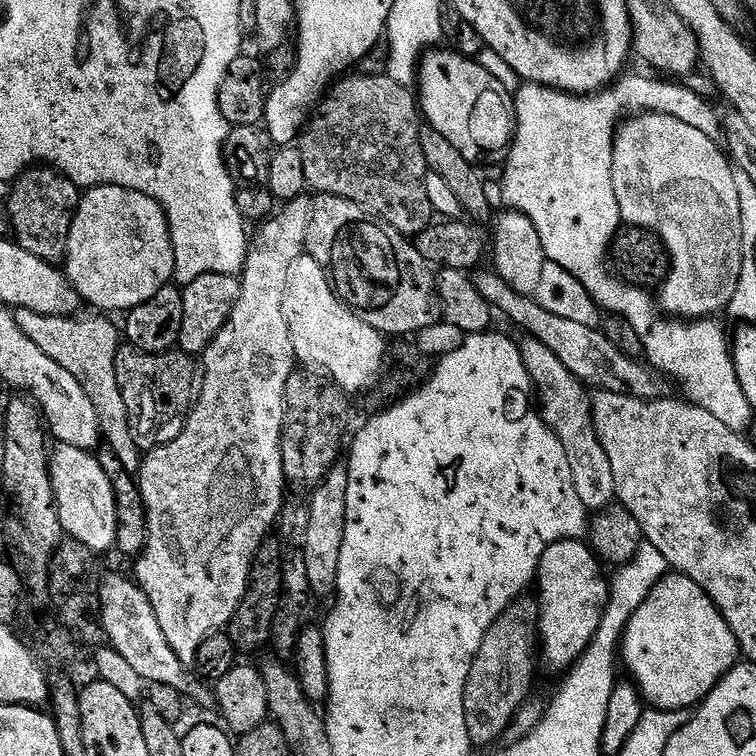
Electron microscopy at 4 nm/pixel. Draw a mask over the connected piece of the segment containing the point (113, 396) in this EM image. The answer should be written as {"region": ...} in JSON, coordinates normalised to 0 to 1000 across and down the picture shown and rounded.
{"region":[[[29,407],[21,413],[21,425],[24,431],[29,431],[29,442],[34,442],[34,447],[40,447],[40,452],[48,454],[50,463],[56,463],[56,468],[61,468],[61,474],[71,474],[71,479],[77,479],[77,484],[82,484],[82,489],[93,489],[93,495],[98,495],[98,500],[103,500],[108,516],[114,516],[114,526],[119,526],[119,532],[124,532],[124,542],[130,542],[130,558],[132,560],[132,575],[136,586],[148,593],[151,601],[156,601],[161,616],[167,616],[169,624],[184,626],[188,612],[188,594],[177,585],[177,574],[172,574],[172,553],[167,548],[167,532],[161,532],[161,516],[156,516],[153,471],[161,459],[160,435],[152,434],[143,425],[142,417],[111,417],[62,418],[61,415],[50,415],[45,410]]]}

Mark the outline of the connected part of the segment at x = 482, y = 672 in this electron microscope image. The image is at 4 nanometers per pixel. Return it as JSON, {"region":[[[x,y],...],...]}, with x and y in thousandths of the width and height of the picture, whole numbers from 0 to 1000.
{"region":[[[704,786],[687,788],[653,828],[643,833],[643,844],[638,844],[638,854],[632,854],[632,865],[622,881],[622,897],[616,897],[614,909],[616,971],[622,971],[626,985],[660,980],[677,959],[683,940],[702,922],[698,919],[709,894],[713,844],[714,796]]]}

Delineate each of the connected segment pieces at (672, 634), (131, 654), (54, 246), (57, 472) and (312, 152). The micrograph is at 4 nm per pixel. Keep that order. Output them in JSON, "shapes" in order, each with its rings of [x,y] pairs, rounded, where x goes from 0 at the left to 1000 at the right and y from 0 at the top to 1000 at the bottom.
{"shapes":[[[[893,754],[885,755],[865,780],[844,802],[839,817],[825,835],[823,848],[823,878],[831,882],[835,898],[847,913],[848,921],[861,935],[878,937],[884,942],[902,942],[915,939],[925,933],[926,927],[934,925],[948,905],[956,899],[962,889],[967,889],[980,872],[981,858],[974,847],[971,833],[960,823],[960,817],[947,806],[942,790],[935,788],[918,770],[905,758]]],[[[143,762],[132,772],[132,788],[130,786],[130,819],[132,827],[139,831],[143,840],[142,851],[146,856],[167,870],[169,880],[179,885],[179,890],[185,892],[197,906],[218,905],[230,907],[230,913],[243,917],[245,922],[261,926],[265,931],[280,931],[283,926],[282,917],[275,915],[263,905],[266,901],[258,893],[253,894],[250,885],[238,874],[235,865],[225,860],[225,849],[220,849],[220,839],[214,839],[214,828],[209,828],[209,817],[204,812],[204,802],[198,802],[198,791],[187,780],[179,766],[164,762]]],[[[48,220],[24,234],[15,245],[16,261],[11,265],[11,280],[16,284],[16,307],[22,323],[45,341],[56,341],[62,349],[78,351],[90,336],[93,299],[106,270],[107,245],[89,238],[67,220]]],[[[74,587],[66,598],[66,618],[77,685],[86,705],[124,733],[147,731],[156,706],[156,669],[151,643],[146,643],[146,632],[140,632],[140,622],[135,622],[131,607],[122,598]]],[[[511,98],[464,101],[446,104],[434,118],[429,131],[418,139],[405,165],[406,173],[394,187],[407,249],[418,257],[446,259],[478,270],[485,280],[503,286],[533,312],[549,315],[574,295],[569,257],[563,257],[567,226],[563,204],[558,204],[558,149],[552,128],[544,115],[521,108]]]]}

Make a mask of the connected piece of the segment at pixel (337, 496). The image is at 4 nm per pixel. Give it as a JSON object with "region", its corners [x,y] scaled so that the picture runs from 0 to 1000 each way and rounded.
{"region":[[[459,618],[438,619],[431,632],[413,647],[406,663],[410,680],[410,697],[399,710],[399,724],[405,738],[405,761],[419,790],[438,790],[447,770],[447,738],[452,733],[452,712],[458,708],[458,643],[460,642]]]}

